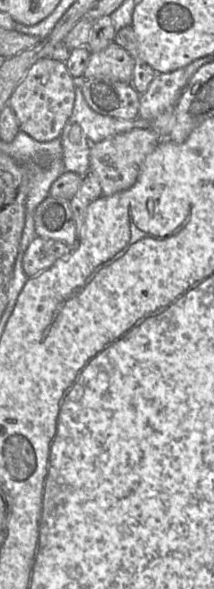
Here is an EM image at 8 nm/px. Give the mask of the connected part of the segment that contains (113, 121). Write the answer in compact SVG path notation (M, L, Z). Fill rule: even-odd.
M76 86L72 115L59 136L62 143L61 160L65 166L66 172L72 172L83 176L89 171L90 151L93 145L117 134L125 133L135 128L150 128L150 126L150 122L139 117L132 120L123 120L96 113L85 101L81 89ZM69 131L70 141L68 140Z

